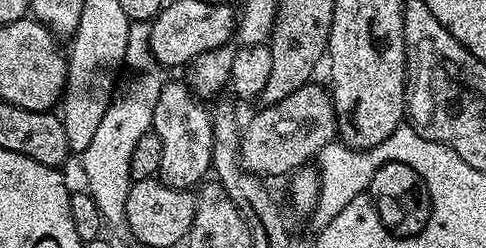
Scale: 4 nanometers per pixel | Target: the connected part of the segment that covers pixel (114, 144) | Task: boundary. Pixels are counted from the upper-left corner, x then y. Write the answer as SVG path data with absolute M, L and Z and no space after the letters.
M133 21L129 28L129 39L126 43L124 66L132 69L136 75L124 86L124 91L117 93L109 104L108 111L102 117L94 140L82 154L84 160L84 178L89 196L98 204L98 212L102 212L105 223L109 227L125 225L126 196L132 187L130 164L134 156L134 148L138 148L138 140L152 130L154 120L154 104L158 104L158 96L166 81L162 76L162 67L156 61L150 48L150 26L147 21Z

